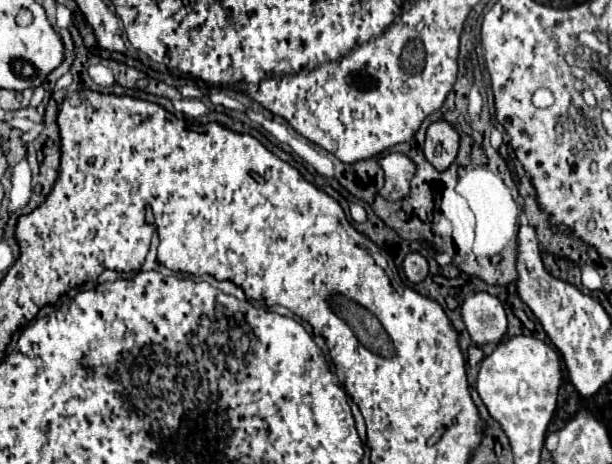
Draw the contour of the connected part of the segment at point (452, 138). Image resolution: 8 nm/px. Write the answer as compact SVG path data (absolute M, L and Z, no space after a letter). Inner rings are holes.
M442 120L434 122L426 132L424 158L436 170L446 170L458 154L458 144L460 144L460 136L448 122Z

